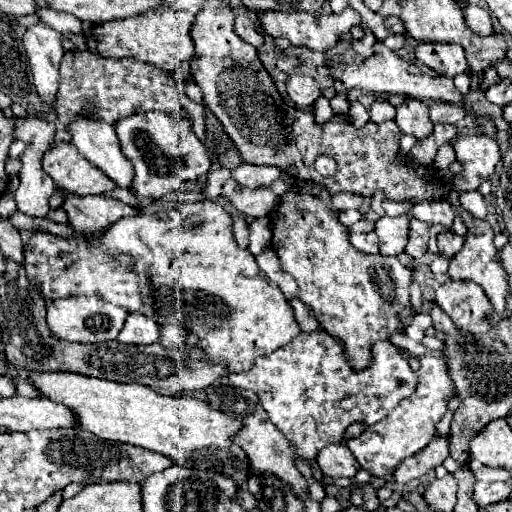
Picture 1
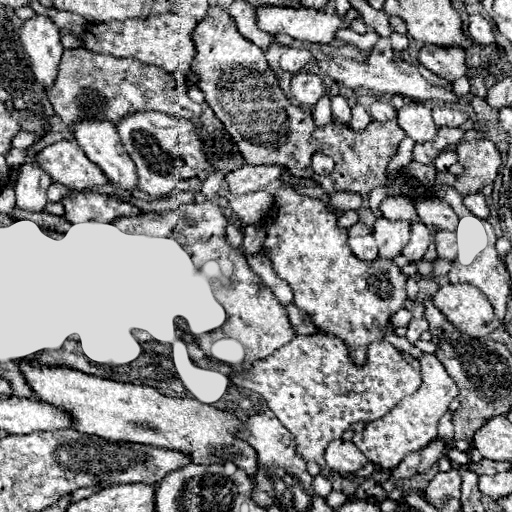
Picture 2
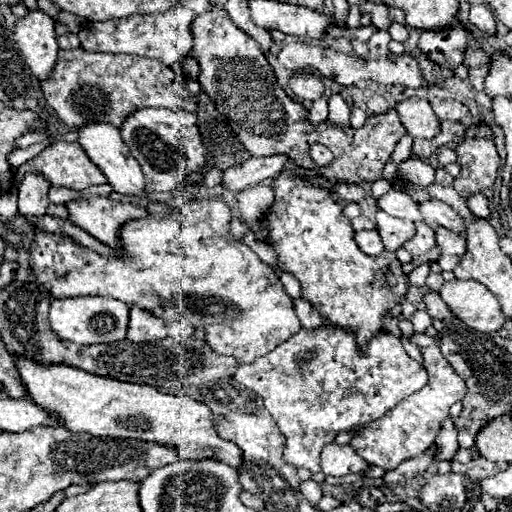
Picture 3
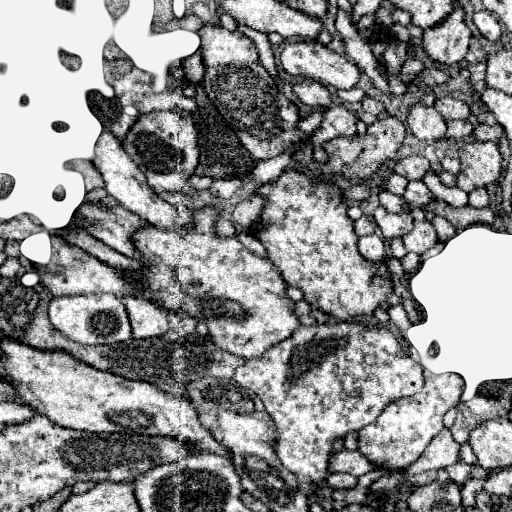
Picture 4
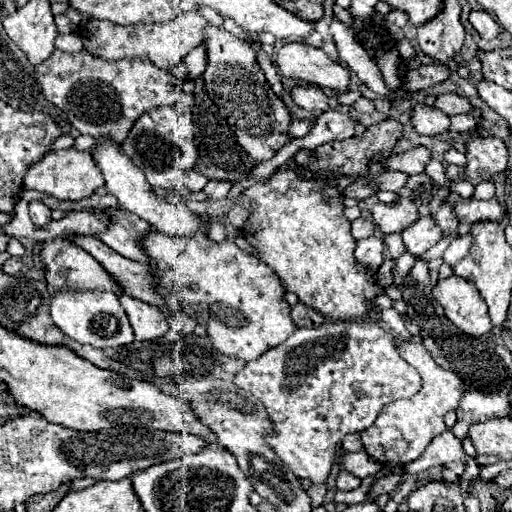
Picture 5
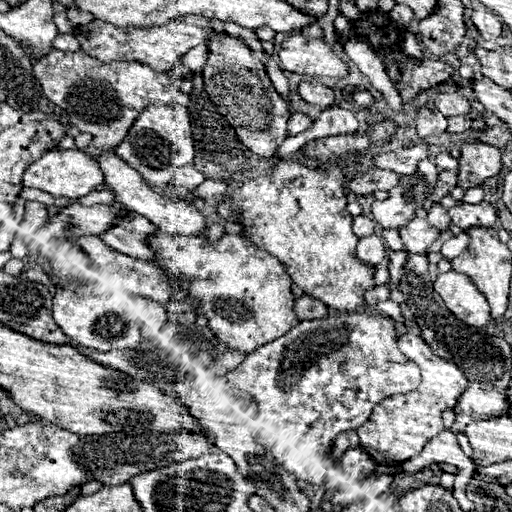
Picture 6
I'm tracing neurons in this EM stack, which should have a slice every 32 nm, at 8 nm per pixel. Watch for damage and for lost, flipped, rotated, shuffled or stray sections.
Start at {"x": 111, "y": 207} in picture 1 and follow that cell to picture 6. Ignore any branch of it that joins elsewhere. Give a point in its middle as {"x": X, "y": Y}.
{"x": 130, "y": 238}

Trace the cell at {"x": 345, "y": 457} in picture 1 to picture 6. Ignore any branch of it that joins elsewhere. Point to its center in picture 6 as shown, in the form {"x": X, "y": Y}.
{"x": 355, "y": 462}

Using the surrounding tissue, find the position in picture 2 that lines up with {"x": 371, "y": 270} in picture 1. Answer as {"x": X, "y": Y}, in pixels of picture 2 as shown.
{"x": 368, "y": 275}

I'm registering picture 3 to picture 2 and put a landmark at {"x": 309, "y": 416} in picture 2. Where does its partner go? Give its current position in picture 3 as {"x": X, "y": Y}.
{"x": 304, "y": 417}

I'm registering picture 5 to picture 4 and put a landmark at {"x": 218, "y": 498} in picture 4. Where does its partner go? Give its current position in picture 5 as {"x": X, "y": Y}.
{"x": 224, "y": 497}

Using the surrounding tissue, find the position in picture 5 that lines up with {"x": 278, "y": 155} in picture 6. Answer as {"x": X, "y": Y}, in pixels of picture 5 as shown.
{"x": 275, "y": 159}

